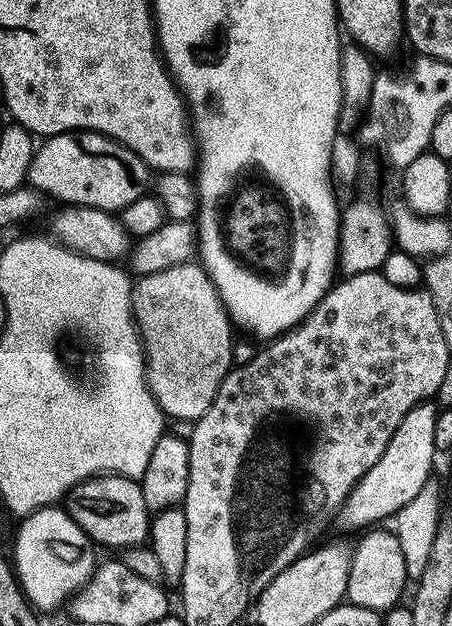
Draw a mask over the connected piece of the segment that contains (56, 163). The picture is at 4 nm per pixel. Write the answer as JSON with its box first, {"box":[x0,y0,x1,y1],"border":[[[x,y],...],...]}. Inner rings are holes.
{"box":[28,130,152,214],"border":[[[79,130],[76,132],[61,132],[55,136],[45,137],[45,139],[35,147],[32,166],[30,167],[30,174],[28,177],[28,184],[29,187],[38,189],[38,191],[47,198],[53,198],[53,196],[55,196],[56,199],[63,200],[61,202],[63,205],[77,206],[83,204],[89,208],[99,208],[100,210],[104,210],[111,214],[118,214],[121,213],[123,208],[132,206],[132,204],[140,199],[141,196],[147,195],[148,188],[146,188],[146,183],[149,182],[150,176],[152,180],[152,170],[150,167],[148,167],[148,165],[146,165],[146,163],[144,163],[135,152],[128,150],[123,144],[121,144],[119,140],[113,140],[110,136],[105,136],[99,132],[83,132]]]}

